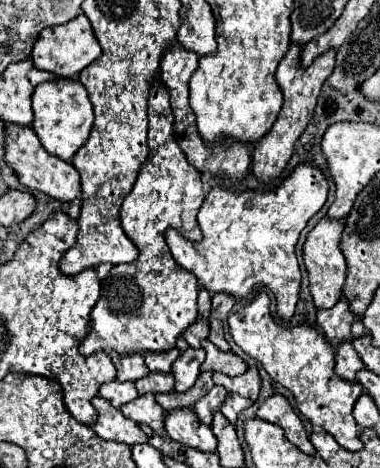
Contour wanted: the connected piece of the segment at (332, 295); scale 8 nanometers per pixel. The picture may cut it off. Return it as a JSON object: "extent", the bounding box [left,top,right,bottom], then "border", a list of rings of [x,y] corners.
{"extent":[304,218,346,310],"border":[[[322,218],[304,242],[304,264],[310,278],[310,292],[316,308],[320,310],[332,308],[342,298],[342,284],[346,276],[346,260],[344,260],[344,254],[340,252],[342,228],[344,228],[344,220]]]}

